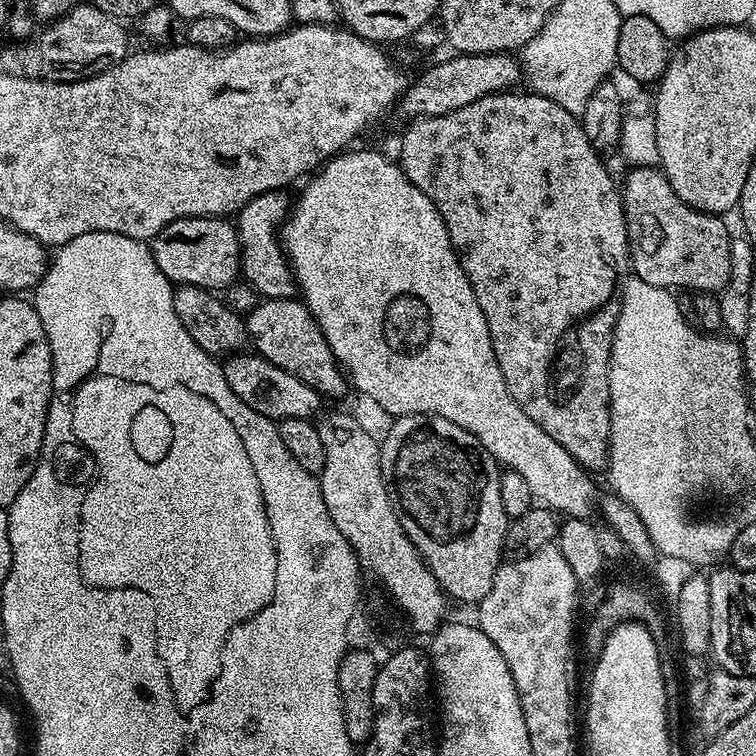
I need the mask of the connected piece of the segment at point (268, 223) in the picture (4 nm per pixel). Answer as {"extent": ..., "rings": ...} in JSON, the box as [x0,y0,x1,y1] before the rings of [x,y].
{"extent":[234,190,298,300],"rings":[[[284,190],[258,194],[240,208],[234,220],[236,233],[240,235],[240,271],[243,279],[261,297],[269,300],[291,300],[298,292],[296,276],[292,273],[288,254],[278,235],[290,215],[288,194]]]}

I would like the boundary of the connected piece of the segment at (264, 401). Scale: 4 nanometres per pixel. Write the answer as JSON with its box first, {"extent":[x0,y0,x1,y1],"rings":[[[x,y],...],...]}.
{"extent":[222,353,322,422],"rings":[[[233,353],[223,361],[222,367],[230,390],[233,390],[234,394],[242,399],[242,402],[246,402],[252,410],[257,410],[274,422],[298,417],[311,419],[321,411],[319,410],[322,403],[320,393],[257,353]]]}

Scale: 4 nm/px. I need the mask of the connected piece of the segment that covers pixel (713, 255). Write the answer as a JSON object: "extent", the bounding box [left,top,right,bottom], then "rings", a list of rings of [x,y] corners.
{"extent":[622,167,733,293],"rings":[[[659,167],[655,168],[632,168],[628,176],[622,182],[622,195],[624,197],[624,217],[628,223],[628,251],[630,253],[630,268],[634,273],[635,279],[650,282],[650,286],[658,286],[669,290],[676,288],[693,288],[693,293],[711,292],[719,293],[728,285],[730,272],[732,270],[732,258],[730,250],[732,249],[733,237],[728,236],[728,228],[723,224],[719,215],[710,212],[699,212],[698,209],[692,208],[686,202],[682,202],[682,198],[678,198],[678,194],[674,194],[674,186],[670,186],[670,182],[664,177],[663,171]]]}

